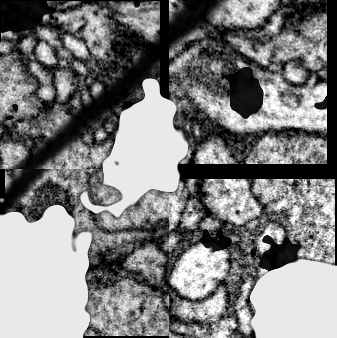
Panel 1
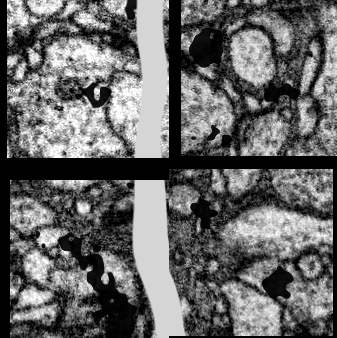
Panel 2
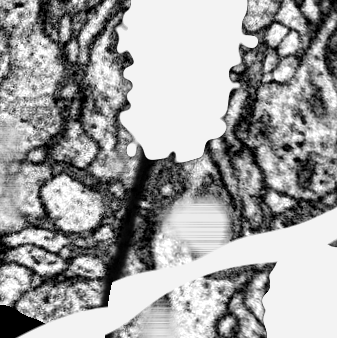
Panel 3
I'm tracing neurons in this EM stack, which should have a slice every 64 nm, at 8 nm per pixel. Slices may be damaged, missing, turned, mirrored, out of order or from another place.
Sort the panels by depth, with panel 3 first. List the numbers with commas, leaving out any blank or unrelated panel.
3, 1, 2

